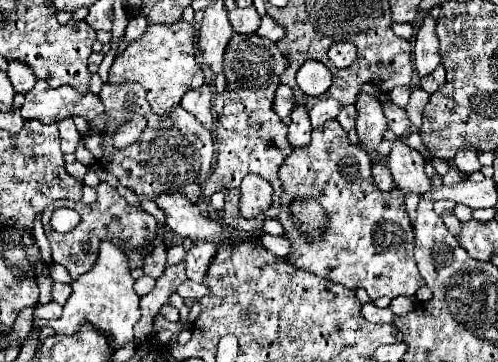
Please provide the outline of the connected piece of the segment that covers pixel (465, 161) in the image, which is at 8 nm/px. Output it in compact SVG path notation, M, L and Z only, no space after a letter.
M460 150L456 156L454 156L454 164L464 170L466 174L472 174L472 172L478 172L482 168L482 164L478 162L478 152L476 150Z

